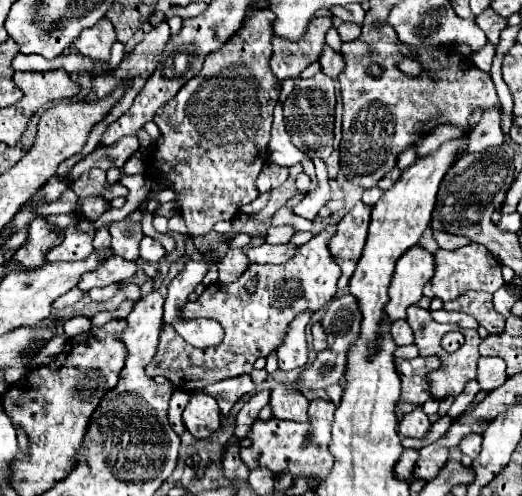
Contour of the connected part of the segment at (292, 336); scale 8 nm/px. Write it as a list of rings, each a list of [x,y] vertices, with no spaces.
[[[300,312],[294,322],[288,324],[288,332],[278,348],[278,366],[280,370],[294,370],[306,364],[308,346],[306,346],[306,324],[310,322],[312,312]]]

